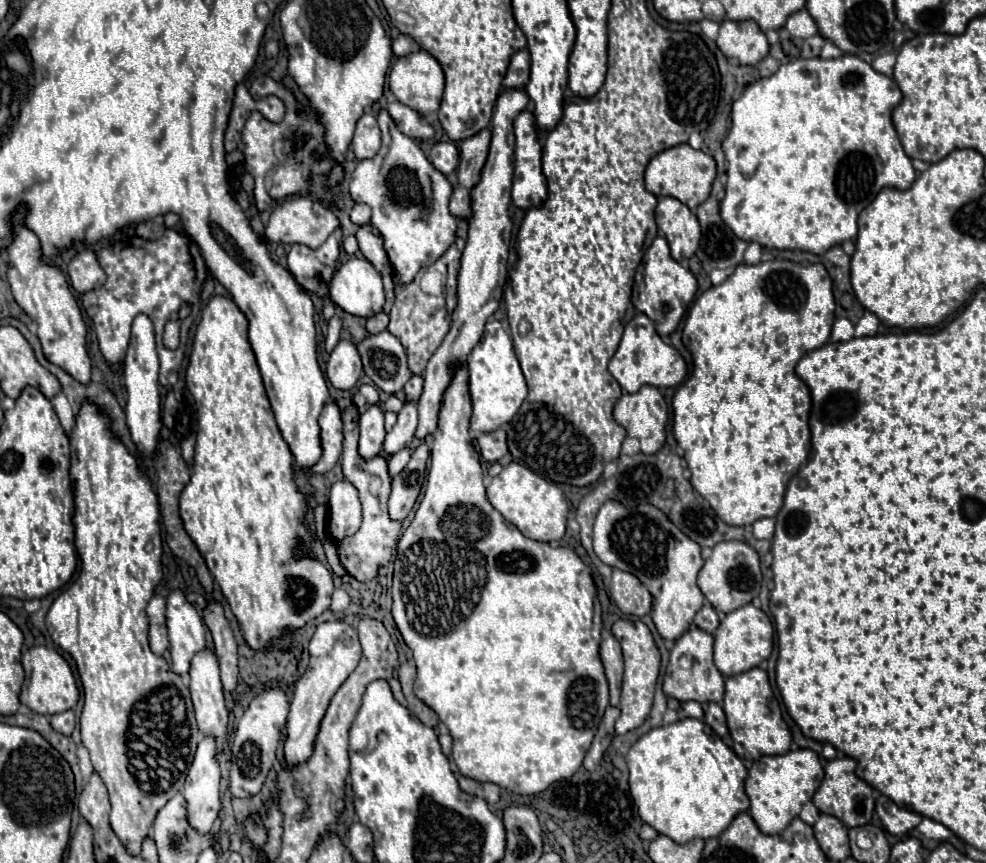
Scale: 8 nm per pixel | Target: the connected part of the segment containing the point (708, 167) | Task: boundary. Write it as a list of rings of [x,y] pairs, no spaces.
[[[680,144],[656,154],[646,166],[646,190],[654,196],[672,196],[688,208],[700,206],[708,196],[716,178],[716,160],[702,150],[694,150],[688,144]]]

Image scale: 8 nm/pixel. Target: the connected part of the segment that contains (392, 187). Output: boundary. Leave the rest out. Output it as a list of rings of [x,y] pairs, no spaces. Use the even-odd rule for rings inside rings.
[[[380,110],[376,118],[382,130],[382,148],[374,158],[358,162],[350,180],[350,196],[354,202],[364,202],[372,208],[370,224],[384,238],[384,248],[394,266],[394,282],[408,284],[422,266],[434,264],[456,240],[456,218],[450,216],[446,204],[434,202],[430,186],[430,170],[434,166],[426,160],[418,144],[396,128],[388,110]],[[394,170],[412,176],[390,178]]]

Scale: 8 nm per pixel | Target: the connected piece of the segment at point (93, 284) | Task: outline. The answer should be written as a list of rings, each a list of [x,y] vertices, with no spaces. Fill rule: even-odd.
[[[82,250],[76,254],[76,258],[68,266],[68,276],[72,282],[72,288],[78,294],[96,290],[104,284],[106,276],[100,264],[96,262],[96,254],[92,250]]]

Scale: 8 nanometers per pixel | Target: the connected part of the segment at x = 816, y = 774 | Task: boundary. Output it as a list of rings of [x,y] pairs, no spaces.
[[[798,748],[786,754],[762,756],[760,760],[756,760],[748,772],[746,794],[750,798],[750,814],[758,828],[764,834],[780,834],[792,822],[792,818],[800,814],[802,804],[814,796],[822,778],[824,768],[820,756],[814,750]]]

